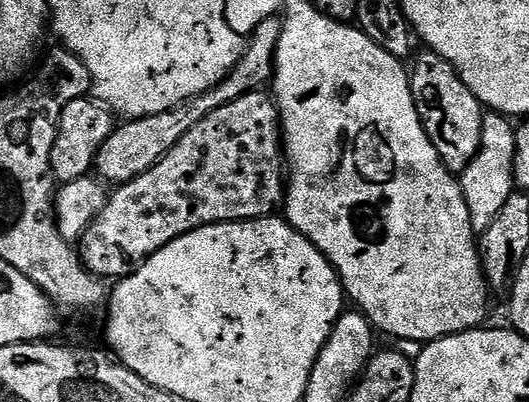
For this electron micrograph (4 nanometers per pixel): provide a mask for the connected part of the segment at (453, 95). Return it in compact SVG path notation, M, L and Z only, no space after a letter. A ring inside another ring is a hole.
M423 50L423 53L414 61L415 72L410 73L411 93L413 102L417 106L417 114L425 126L425 134L429 134L429 142L437 150L441 162L453 174L462 174L473 162L477 150L481 146L481 130L485 115L484 105L459 80L459 75L453 70L445 58L435 52Z

